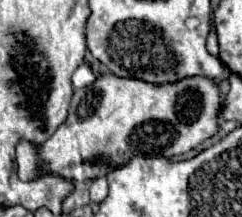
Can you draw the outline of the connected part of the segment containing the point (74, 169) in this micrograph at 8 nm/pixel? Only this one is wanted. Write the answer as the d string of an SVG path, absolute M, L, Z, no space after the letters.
M110 72L100 74L94 84L74 90L70 114L52 138L40 148L26 140L18 144L18 176L30 180L36 178L40 170L46 170L82 182L82 172L88 180L96 180L110 170L126 166L126 162L138 154L136 146L140 146L140 156L172 158L184 154L218 132L220 108L220 88L206 76L150 84L136 78L120 78Z

